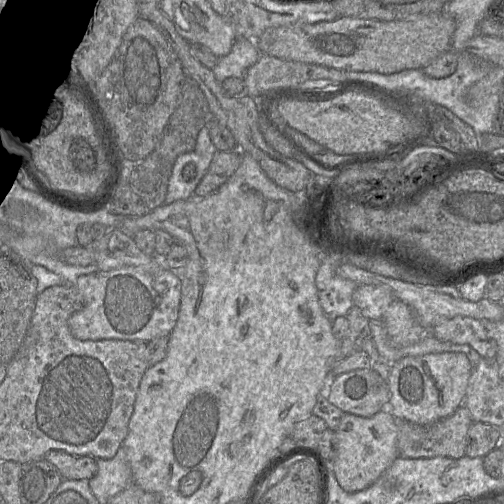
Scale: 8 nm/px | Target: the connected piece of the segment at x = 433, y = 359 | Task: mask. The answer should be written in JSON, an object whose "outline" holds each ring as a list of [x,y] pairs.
{"outline":[[[443,352],[406,356],[391,364],[387,380],[389,410],[397,420],[431,425],[451,416],[463,405],[472,365],[463,353]]]}

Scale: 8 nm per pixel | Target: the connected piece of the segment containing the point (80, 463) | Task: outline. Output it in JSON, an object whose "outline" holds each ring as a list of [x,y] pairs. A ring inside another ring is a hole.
{"outline":[[[50,450],[43,457],[63,479],[91,479],[97,472],[96,459],[91,456],[73,455],[63,450]]]}

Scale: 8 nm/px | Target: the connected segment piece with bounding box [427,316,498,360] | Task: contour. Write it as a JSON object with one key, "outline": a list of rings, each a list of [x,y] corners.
{"outline":[[[456,316],[435,325],[427,332],[442,342],[469,345],[487,360],[495,360],[497,355],[496,341],[487,334],[482,321],[471,317]]]}

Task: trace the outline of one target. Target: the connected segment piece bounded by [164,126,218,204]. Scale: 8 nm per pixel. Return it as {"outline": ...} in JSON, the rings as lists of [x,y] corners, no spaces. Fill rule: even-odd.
{"outline":[[[204,126],[198,133],[194,150],[179,155],[174,162],[164,204],[185,200],[194,194],[216,151],[208,128]]]}

